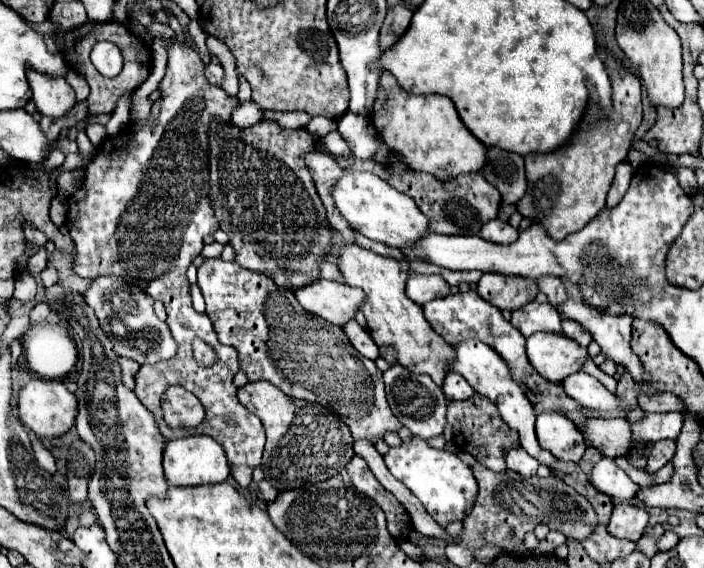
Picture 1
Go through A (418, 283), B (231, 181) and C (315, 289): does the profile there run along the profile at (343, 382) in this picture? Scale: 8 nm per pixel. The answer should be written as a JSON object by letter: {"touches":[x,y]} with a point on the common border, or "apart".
{"A":"apart","B":{"touches":[264,275]},"C":{"touches":[314,313]}}

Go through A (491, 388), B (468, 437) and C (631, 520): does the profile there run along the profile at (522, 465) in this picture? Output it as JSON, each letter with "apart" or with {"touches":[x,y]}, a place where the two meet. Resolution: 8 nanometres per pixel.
{"A":{"touches":[530,454]},"B":{"touches":[505,451]},"C":"apart"}

